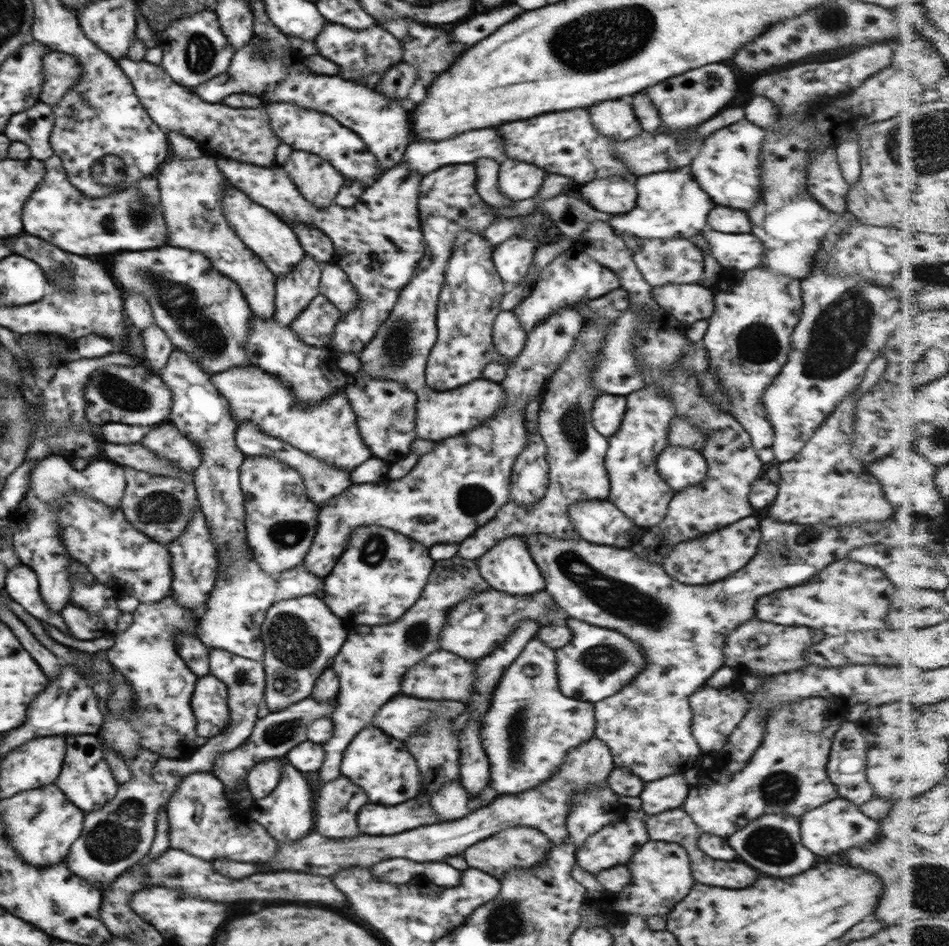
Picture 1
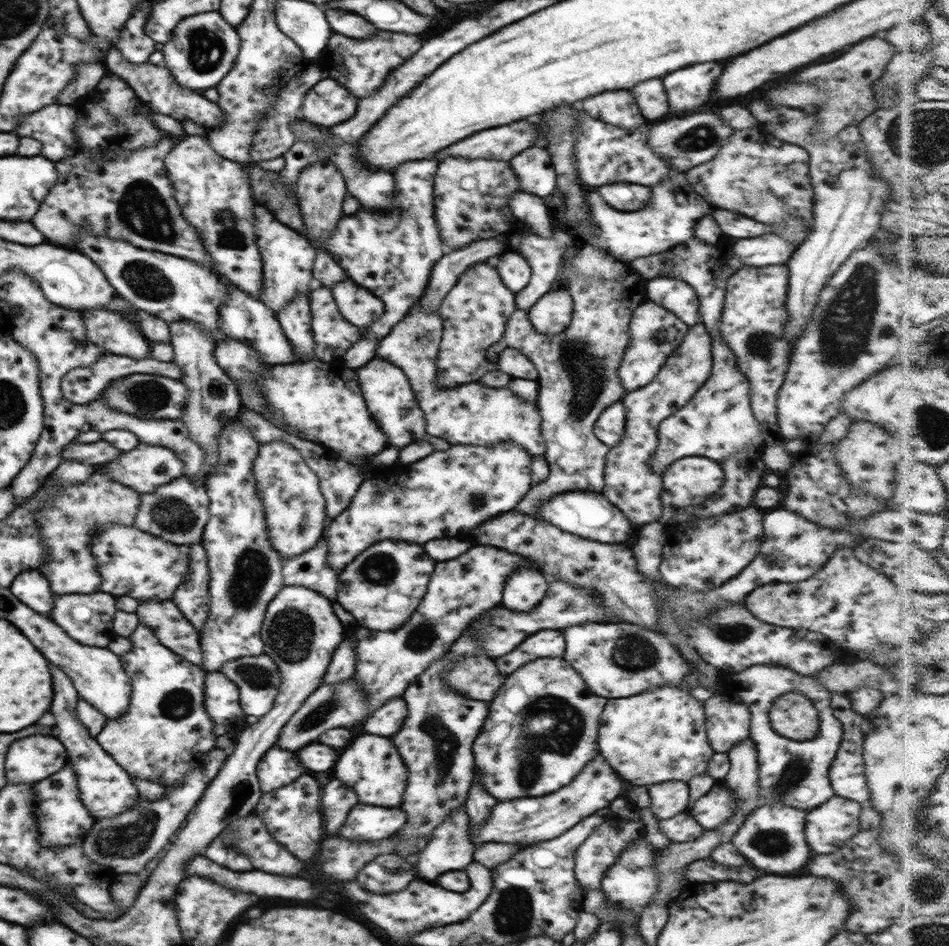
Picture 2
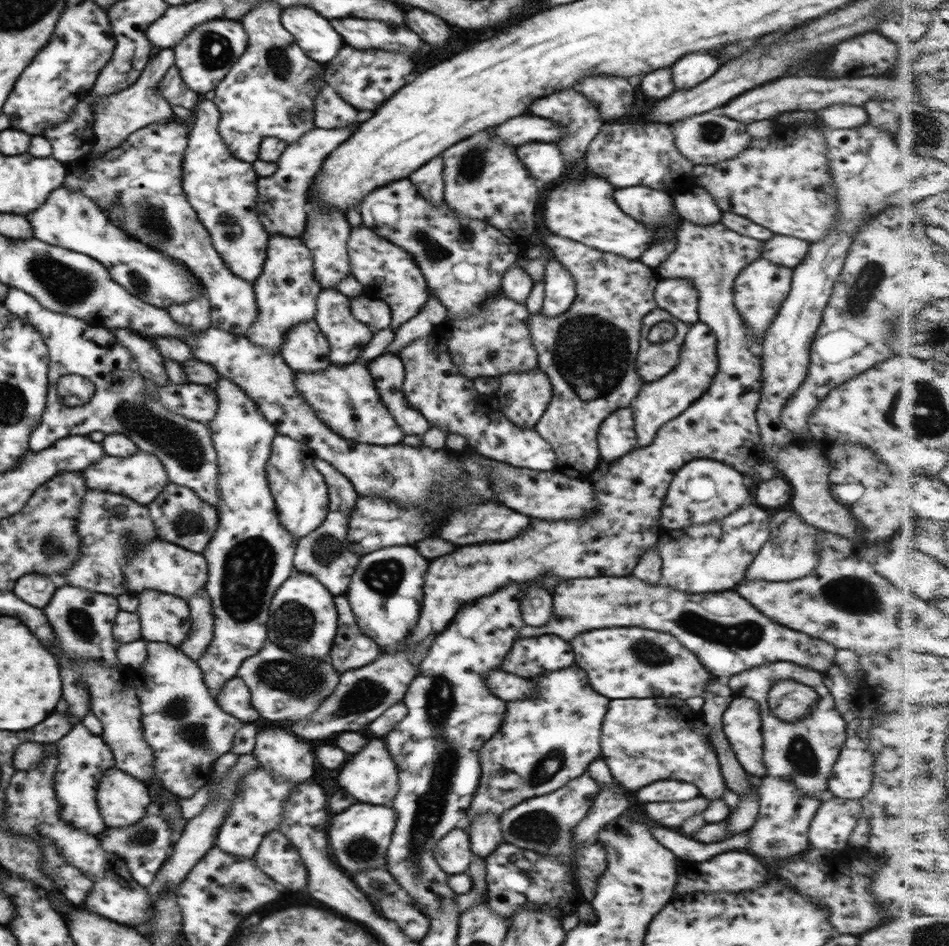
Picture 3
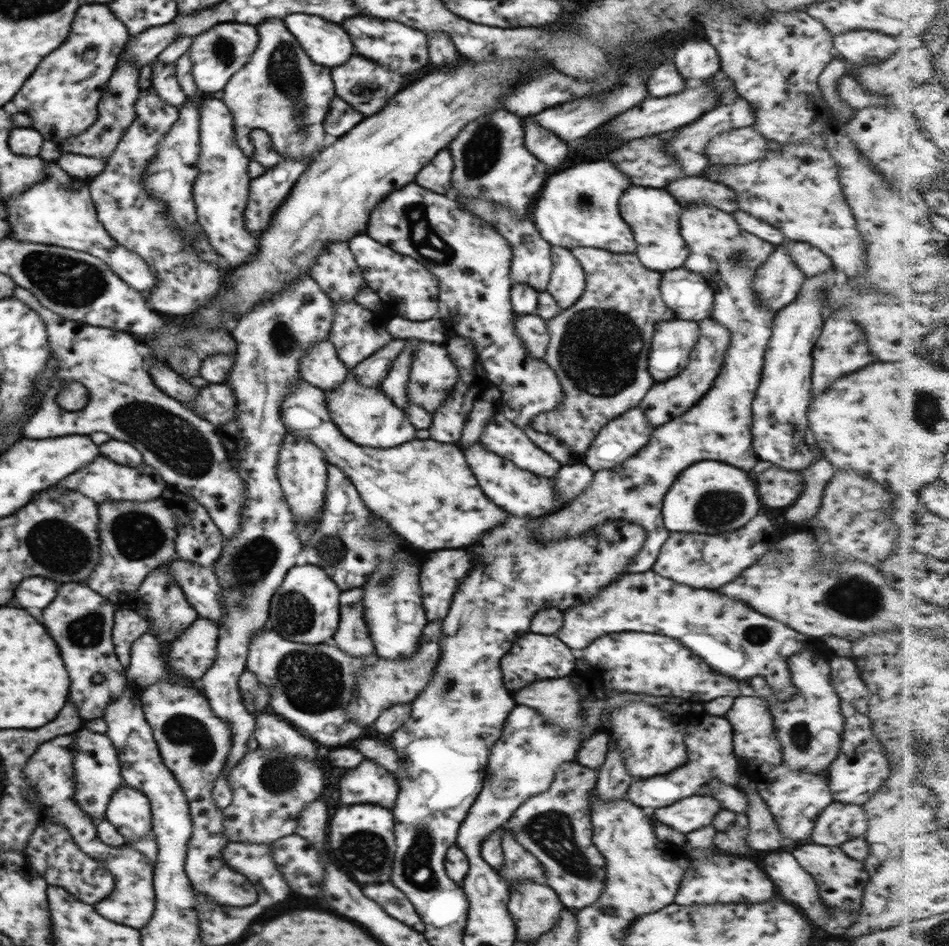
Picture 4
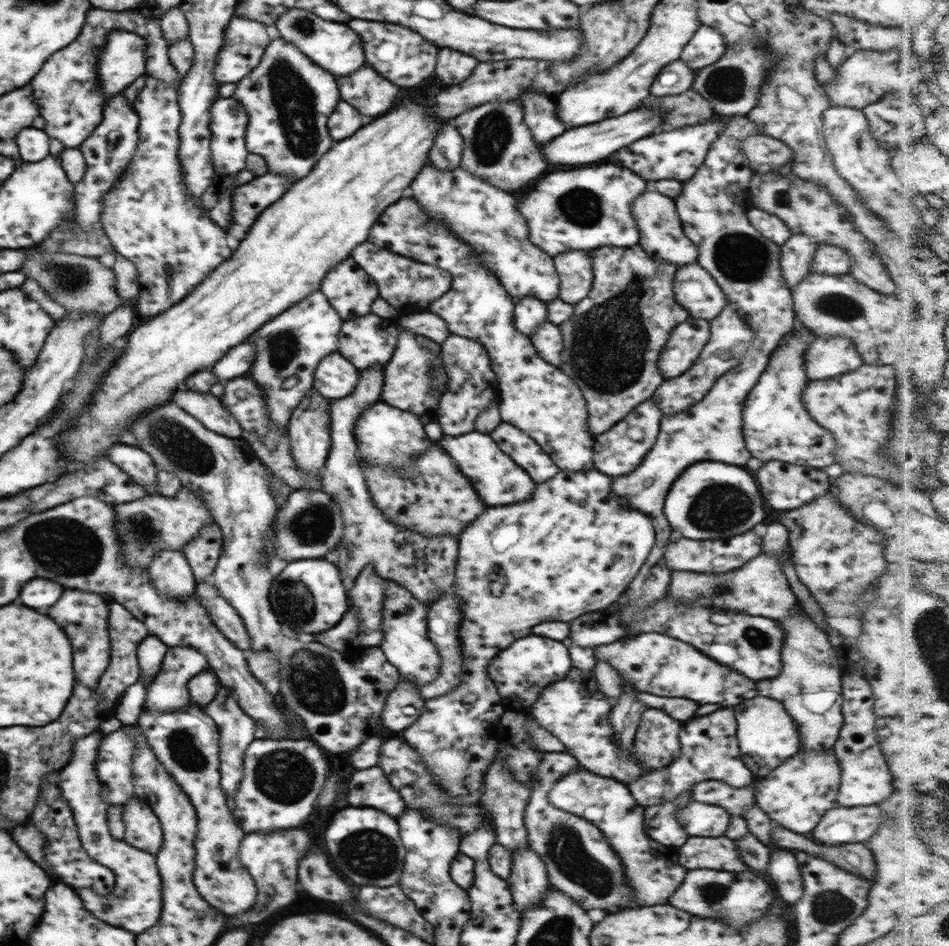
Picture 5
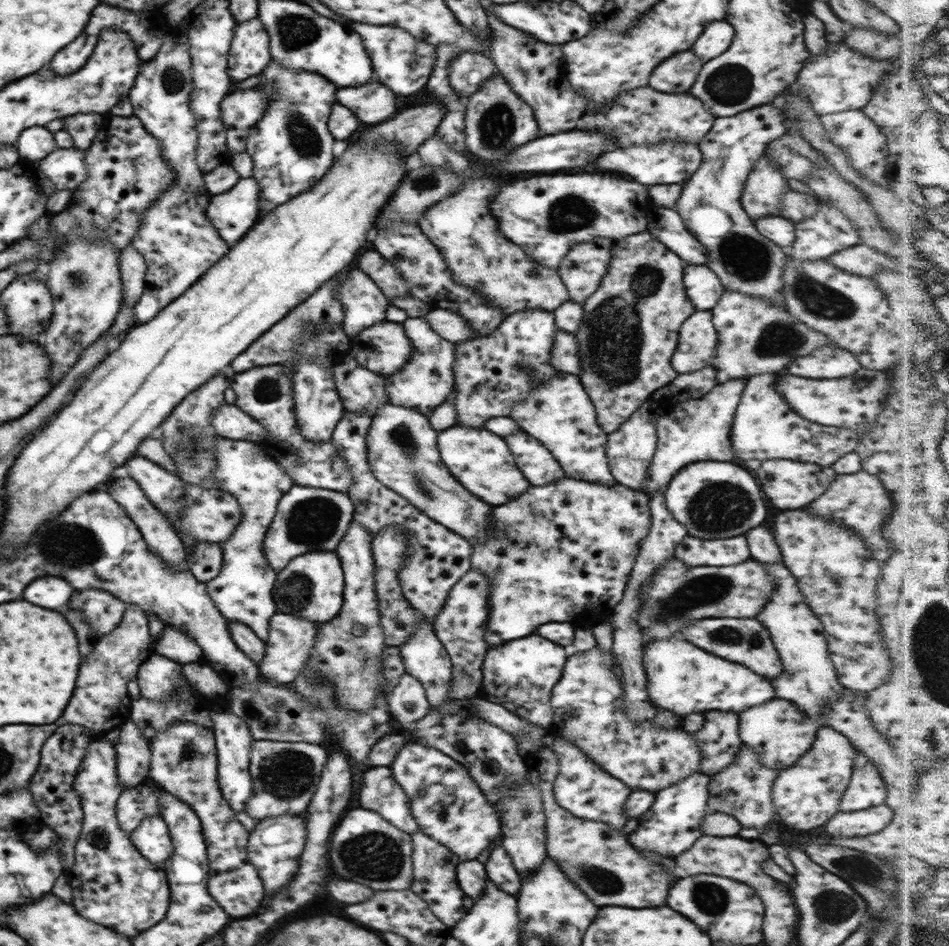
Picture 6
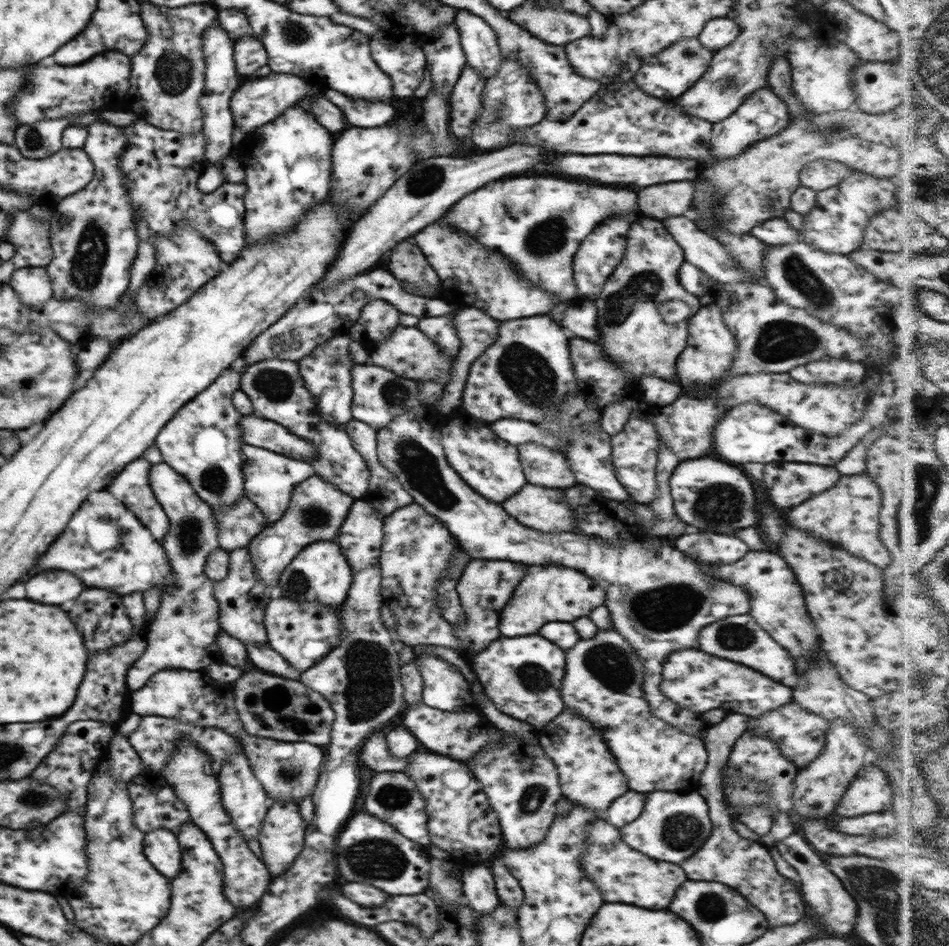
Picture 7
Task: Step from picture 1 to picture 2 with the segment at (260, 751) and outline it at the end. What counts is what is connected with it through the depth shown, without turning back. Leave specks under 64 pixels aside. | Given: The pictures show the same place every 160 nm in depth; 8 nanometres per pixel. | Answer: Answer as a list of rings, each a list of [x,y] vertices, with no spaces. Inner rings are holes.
[[[353,676],[344,682],[321,685],[302,703],[288,724],[283,726],[274,745],[284,750],[297,751],[306,745],[316,743],[318,737],[328,729],[336,727],[350,729],[357,722],[366,720],[368,704],[364,702],[364,698],[367,698],[365,690]]]

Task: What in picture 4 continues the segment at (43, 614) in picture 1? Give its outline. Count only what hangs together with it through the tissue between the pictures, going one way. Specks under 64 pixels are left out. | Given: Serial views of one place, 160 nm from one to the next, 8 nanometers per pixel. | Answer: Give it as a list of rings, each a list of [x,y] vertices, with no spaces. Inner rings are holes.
[[[26,578],[16,590],[16,600],[22,608],[46,608],[56,596],[56,584],[44,578]]]

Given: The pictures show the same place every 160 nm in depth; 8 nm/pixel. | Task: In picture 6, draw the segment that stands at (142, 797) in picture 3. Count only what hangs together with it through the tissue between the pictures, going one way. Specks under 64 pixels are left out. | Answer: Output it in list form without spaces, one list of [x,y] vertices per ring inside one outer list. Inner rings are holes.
[[[162,817],[143,818],[128,835],[140,854],[158,868],[172,856],[171,835]]]

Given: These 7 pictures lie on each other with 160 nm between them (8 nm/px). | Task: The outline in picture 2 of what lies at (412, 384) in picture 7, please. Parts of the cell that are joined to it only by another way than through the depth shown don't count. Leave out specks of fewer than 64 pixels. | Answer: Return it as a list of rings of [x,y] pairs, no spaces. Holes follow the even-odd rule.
[[[308,295],[294,297],[276,314],[289,343],[295,346],[295,353],[301,362],[313,356],[315,342],[312,336],[310,299]]]

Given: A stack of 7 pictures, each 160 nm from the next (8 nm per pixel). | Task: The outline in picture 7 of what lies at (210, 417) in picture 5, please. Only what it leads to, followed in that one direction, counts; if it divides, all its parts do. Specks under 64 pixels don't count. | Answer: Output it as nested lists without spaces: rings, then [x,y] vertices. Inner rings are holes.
[[[246,416],[240,420],[240,433],[243,442],[287,458],[302,462],[312,462],[320,458],[317,447],[311,442],[296,436],[276,422],[258,416]]]

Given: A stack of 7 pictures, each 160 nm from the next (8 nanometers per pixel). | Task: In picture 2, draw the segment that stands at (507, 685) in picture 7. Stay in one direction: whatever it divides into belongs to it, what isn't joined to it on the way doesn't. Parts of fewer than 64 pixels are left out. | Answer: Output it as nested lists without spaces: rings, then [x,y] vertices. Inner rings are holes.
[[[544,630],[540,634],[532,634],[532,638],[523,640],[510,654],[504,654],[494,661],[498,670],[500,670],[500,674],[508,676],[510,672],[520,668],[522,664],[526,664],[530,660],[536,660],[536,658],[546,658],[546,656],[563,658],[564,648],[565,636],[563,632]]]

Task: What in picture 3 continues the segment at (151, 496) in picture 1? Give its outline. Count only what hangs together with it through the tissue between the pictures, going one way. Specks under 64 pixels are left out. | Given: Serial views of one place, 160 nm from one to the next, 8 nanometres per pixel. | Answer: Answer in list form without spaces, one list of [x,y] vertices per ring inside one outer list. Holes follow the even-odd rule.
[[[168,483],[161,493],[147,504],[158,539],[181,546],[186,550],[203,554],[207,544],[218,530],[218,511],[209,502],[203,501],[191,488]]]

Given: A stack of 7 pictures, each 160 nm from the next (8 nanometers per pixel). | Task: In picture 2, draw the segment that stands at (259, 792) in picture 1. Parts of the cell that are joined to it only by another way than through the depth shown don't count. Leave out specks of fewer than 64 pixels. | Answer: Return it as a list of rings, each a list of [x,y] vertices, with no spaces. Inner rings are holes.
[[[275,745],[264,753],[256,772],[262,794],[275,791],[300,775],[309,773],[301,765],[297,751],[284,750]]]

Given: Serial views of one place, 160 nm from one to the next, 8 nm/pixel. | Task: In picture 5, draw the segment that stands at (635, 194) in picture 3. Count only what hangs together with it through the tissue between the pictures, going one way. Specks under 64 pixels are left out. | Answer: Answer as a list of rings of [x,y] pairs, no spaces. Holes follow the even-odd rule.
[[[648,190],[632,205],[632,216],[640,230],[639,245],[648,250],[648,255],[655,260],[671,262],[678,266],[689,265],[697,262],[699,255],[698,247],[684,234],[679,214],[677,213],[674,200],[664,198],[658,192]]]

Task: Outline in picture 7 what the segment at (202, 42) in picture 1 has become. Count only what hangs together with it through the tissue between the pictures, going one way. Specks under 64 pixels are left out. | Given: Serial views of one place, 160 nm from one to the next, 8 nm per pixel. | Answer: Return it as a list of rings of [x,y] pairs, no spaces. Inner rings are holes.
[[[254,34],[235,41],[234,62],[236,72],[244,79],[268,64],[268,56],[263,46]]]

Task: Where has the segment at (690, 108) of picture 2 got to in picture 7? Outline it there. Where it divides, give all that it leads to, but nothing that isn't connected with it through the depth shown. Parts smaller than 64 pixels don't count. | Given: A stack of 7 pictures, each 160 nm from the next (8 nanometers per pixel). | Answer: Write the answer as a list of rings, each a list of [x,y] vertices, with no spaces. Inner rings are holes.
[[[728,16],[709,20],[697,36],[704,48],[716,52],[728,46],[739,34],[741,26]]]

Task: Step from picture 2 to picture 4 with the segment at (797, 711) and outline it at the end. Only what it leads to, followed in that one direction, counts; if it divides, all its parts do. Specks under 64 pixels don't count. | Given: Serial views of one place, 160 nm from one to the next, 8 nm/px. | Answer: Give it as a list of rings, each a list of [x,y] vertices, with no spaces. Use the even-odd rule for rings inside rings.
[[[654,571],[626,573],[603,586],[591,601],[566,609],[564,624],[556,636],[570,648],[586,648],[603,634],[641,632],[675,638],[716,670],[738,680],[764,674],[778,700],[789,700],[797,688],[788,672],[788,658],[800,650],[814,650],[816,640],[798,634],[778,620],[758,614],[745,602],[678,584]]]

